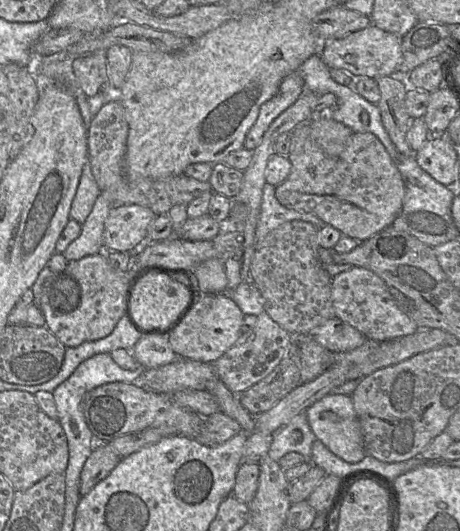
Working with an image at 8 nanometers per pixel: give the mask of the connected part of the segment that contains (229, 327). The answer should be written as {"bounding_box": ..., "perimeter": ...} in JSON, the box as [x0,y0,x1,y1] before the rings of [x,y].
{"bounding_box":[167,293,244,364],"perimeter":[[[228,293],[200,294],[190,312],[167,334],[172,350],[179,358],[212,364],[241,336],[244,314]]]}

